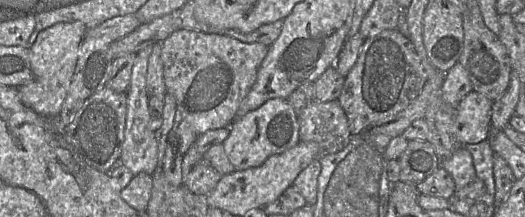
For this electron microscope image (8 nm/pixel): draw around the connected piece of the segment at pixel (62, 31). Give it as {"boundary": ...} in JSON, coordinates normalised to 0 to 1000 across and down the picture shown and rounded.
{"boundary":[[[137,97],[107,106],[74,152],[57,217],[63,364],[34,406],[38,456],[50,493],[82,539],[109,544],[131,419],[166,134],[154,97]]]}

